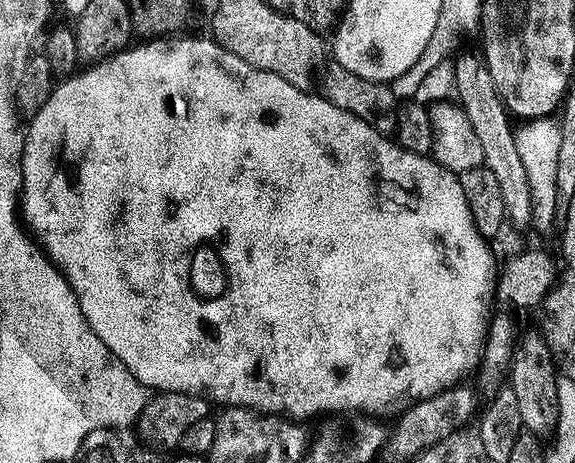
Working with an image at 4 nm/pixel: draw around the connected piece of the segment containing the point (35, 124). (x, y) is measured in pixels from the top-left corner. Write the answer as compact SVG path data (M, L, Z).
M176 34L171 38L148 38L143 42L133 43L122 52L115 52L105 60L98 60L81 67L79 70L65 75L64 80L53 87L50 98L46 98L46 106L38 110L35 116L27 121L24 132L24 157L20 165L24 175L22 189L22 214L29 229L39 240L45 252L56 267L63 272L70 282L78 302L82 306L82 314L86 322L90 322L90 330L106 342L110 354L134 374L139 384L153 393L181 392L191 396L201 396L213 405L224 404L233 408L246 408L269 416L283 416L297 422L307 421L307 416L316 416L319 412L338 414L336 412L354 412L372 417L399 417L408 411L419 400L430 398L442 390L452 388L465 379L464 375L482 360L482 349L488 326L488 303L494 300L494 268L492 272L492 252L489 243L480 236L475 228L474 220L463 194L462 182L457 173L446 170L431 155L419 156L410 150L401 148L395 139L385 133L374 130L362 118L354 118L354 114L344 112L334 106L323 95L312 96L308 92L298 90L286 82L286 78L278 78L278 74L270 74L266 70L258 70L250 66L250 62L242 62L238 54L226 50L215 40L204 36L188 36Z

